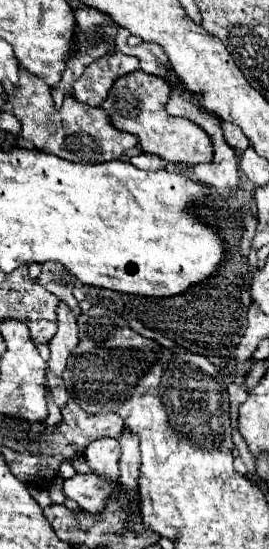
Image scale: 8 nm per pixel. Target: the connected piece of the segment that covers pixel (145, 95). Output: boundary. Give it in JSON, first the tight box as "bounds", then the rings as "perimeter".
{"bounds":[102,71,214,167],"perimeter":[[[134,71],[126,77],[120,77],[112,85],[108,99],[102,103],[102,109],[106,109],[118,129],[132,133],[140,139],[140,147],[144,149],[144,153],[158,155],[166,163],[184,163],[188,167],[194,167],[198,163],[210,163],[214,155],[210,137],[206,135],[206,131],[200,131],[200,127],[194,125],[190,119],[168,115],[166,103],[170,95],[172,87],[166,79],[148,75],[144,71]]]}

